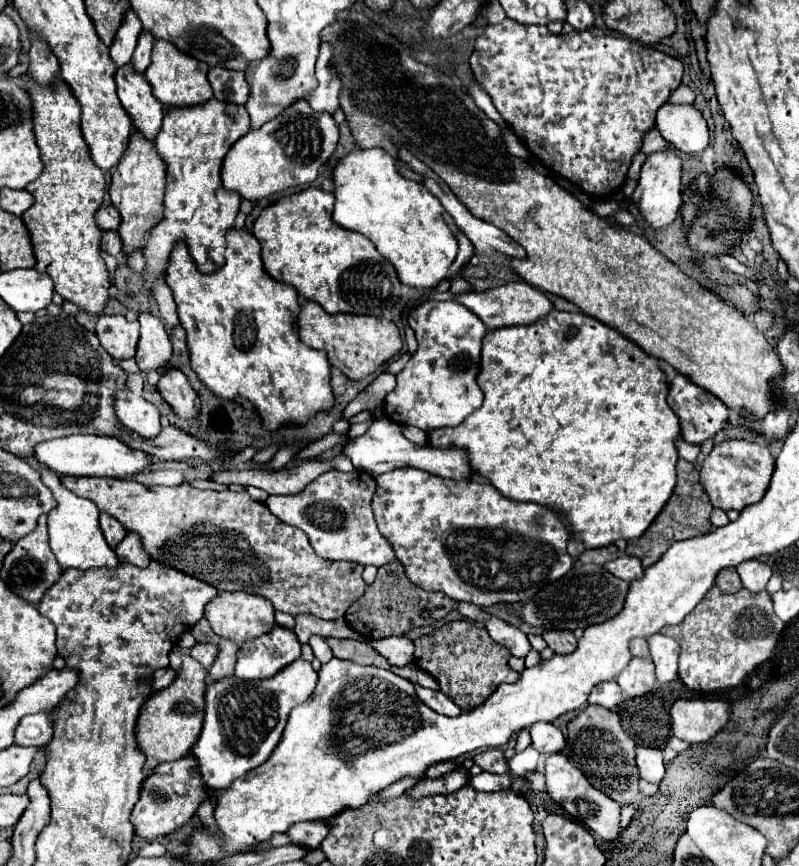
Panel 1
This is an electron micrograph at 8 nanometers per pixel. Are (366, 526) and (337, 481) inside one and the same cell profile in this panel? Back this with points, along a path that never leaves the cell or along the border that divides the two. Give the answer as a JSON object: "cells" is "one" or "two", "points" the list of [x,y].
{"cells":"one","points":[[344,484]]}

